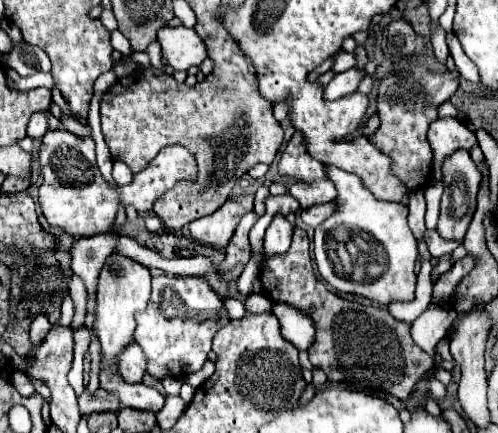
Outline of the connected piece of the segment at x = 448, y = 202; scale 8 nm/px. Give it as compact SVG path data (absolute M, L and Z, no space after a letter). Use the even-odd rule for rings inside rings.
M457 150L453 156L449 156L443 164L443 180L445 180L445 192L441 198L441 214L439 214L439 224L437 232L445 240L457 240L461 242L471 218L475 214L475 202L477 202L477 188L481 182L481 174L477 172L471 156L467 150Z

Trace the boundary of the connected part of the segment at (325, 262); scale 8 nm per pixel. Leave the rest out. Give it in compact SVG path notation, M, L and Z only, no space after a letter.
M327 166L329 180L337 186L337 212L315 228L315 262L323 280L339 292L357 294L377 304L391 304L397 300L413 300L415 296L415 262L417 240L407 224L407 206L395 202L377 200L359 178L351 172L343 172L337 166Z

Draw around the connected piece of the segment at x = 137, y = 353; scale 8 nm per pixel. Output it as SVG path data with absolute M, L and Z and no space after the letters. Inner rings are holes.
M131 344L121 356L119 356L119 372L123 380L129 384L143 382L143 376L147 374L147 358L143 356L143 350L139 344Z

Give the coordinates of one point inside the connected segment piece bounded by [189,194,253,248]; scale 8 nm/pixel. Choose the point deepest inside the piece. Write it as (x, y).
(216, 229)

